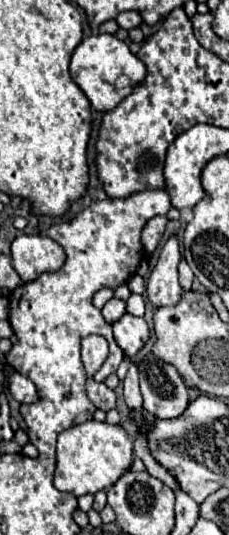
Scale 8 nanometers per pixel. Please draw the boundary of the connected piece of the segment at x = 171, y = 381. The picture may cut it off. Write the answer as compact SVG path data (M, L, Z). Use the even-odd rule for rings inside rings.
M153 354L139 362L139 380L143 406L153 416L161 420L179 418L189 406L189 394L179 372Z

